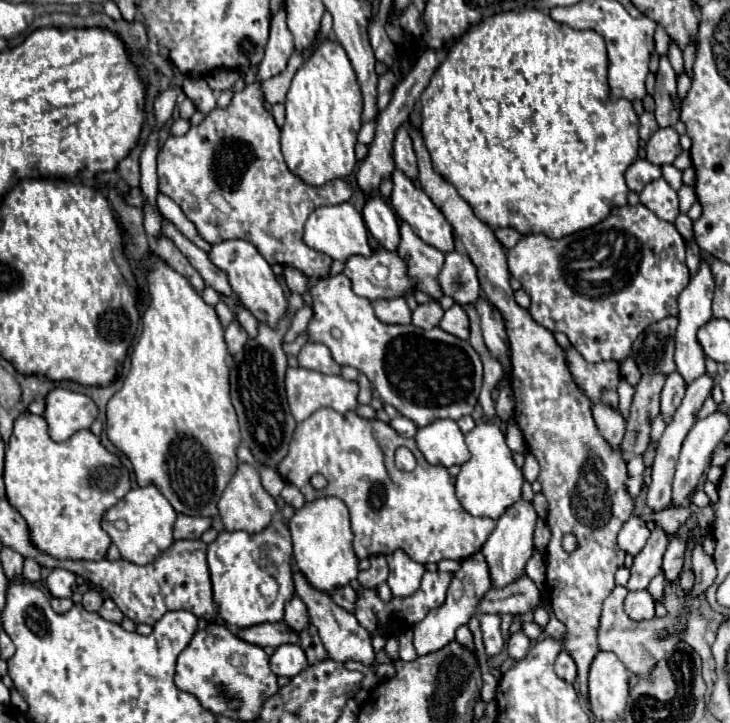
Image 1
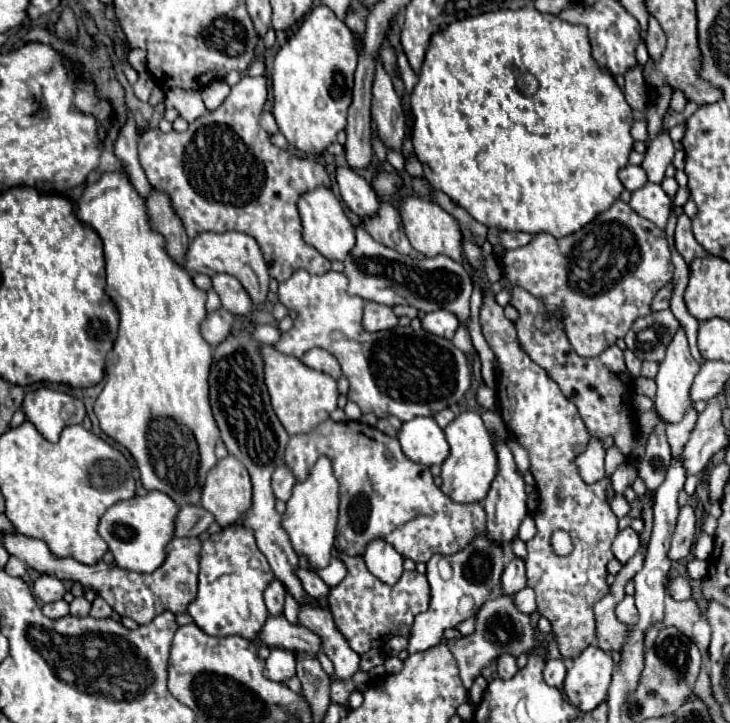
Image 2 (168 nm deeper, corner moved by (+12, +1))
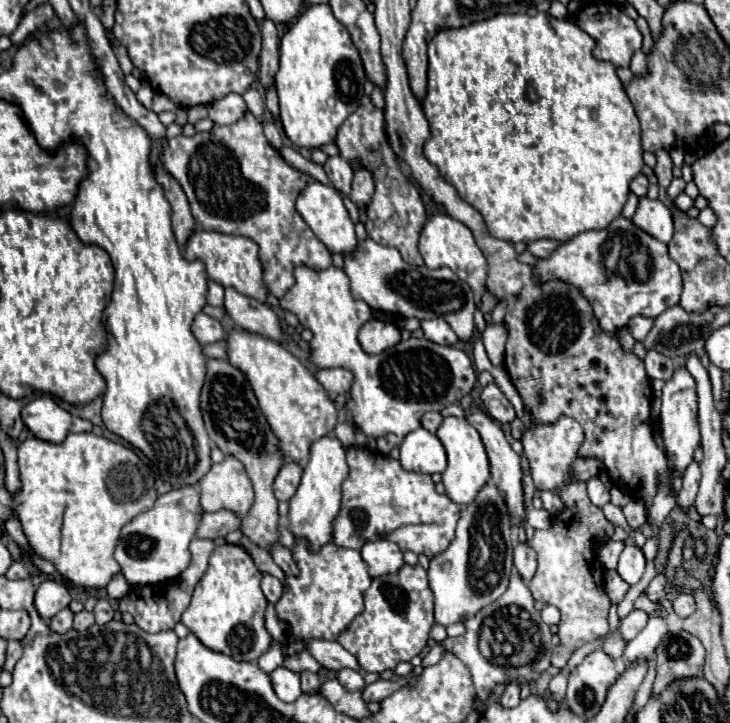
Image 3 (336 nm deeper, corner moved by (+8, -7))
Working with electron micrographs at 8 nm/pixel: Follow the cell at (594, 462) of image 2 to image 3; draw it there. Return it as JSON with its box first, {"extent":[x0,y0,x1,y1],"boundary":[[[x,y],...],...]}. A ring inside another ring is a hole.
{"extent":[588,475,610,507],"boundary":[[[598,475],[588,481],[588,497],[598,507],[604,507],[610,501],[610,491],[606,489],[606,485],[600,481]]]}

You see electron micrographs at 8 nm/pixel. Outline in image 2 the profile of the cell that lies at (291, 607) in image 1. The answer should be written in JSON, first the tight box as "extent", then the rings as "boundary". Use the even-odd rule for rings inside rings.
{"extent":[264,581,284,615],"boundary":[[[272,581],[266,591],[264,591],[264,601],[266,601],[266,607],[270,611],[270,615],[280,615],[282,613],[282,607],[284,607],[284,585],[280,581]]]}

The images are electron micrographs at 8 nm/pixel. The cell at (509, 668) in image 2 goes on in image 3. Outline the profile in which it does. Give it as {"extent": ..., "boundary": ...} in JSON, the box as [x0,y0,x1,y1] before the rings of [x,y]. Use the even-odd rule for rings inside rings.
{"extent":[500,681,520,707],"boundary":[[[512,681],[506,685],[506,689],[500,697],[500,703],[504,707],[516,707],[520,703],[520,683],[518,681]]]}

